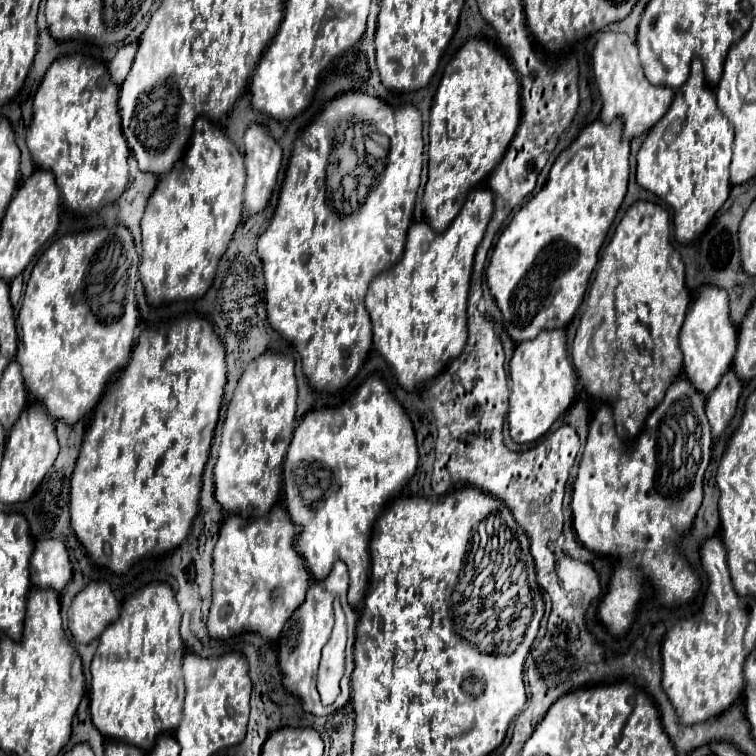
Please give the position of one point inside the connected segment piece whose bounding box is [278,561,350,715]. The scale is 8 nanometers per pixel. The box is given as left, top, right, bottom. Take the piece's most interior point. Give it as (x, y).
(305, 634)

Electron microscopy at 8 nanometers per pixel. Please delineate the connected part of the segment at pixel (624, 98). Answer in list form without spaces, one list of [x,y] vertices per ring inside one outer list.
[[[614,31],[602,33],[592,53],[592,65],[602,95],[600,119],[604,123],[612,123],[616,117],[622,117],[624,139],[648,133],[658,123],[658,119],[668,111],[668,105],[672,105],[676,93],[668,87],[654,87],[648,83],[638,61],[638,47],[626,33],[614,33]]]

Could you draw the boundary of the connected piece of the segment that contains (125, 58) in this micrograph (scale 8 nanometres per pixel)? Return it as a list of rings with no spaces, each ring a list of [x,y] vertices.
[[[124,45],[118,49],[116,57],[110,61],[108,71],[110,71],[110,77],[116,85],[122,85],[124,79],[128,77],[128,71],[134,61],[134,53],[136,53],[136,45]]]

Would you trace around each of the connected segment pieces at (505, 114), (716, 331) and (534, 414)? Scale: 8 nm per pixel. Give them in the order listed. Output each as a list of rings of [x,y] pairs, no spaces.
[[[470,39],[446,65],[440,87],[430,111],[430,143],[428,143],[428,183],[424,189],[426,221],[436,233],[444,233],[448,223],[460,213],[468,193],[486,179],[496,163],[504,159],[504,151],[520,125],[520,83],[510,61],[482,39]]]
[[[704,285],[694,297],[686,321],[680,331],[680,349],[684,353],[684,373],[690,383],[702,395],[710,395],[716,389],[716,383],[724,377],[724,371],[732,367],[732,359],[736,353],[736,327],[728,317],[728,295],[724,289]]]
[[[564,329],[542,331],[536,339],[516,345],[510,361],[510,409],[508,427],[510,437],[516,443],[530,443],[542,437],[552,423],[574,401],[576,373],[566,349]]]

